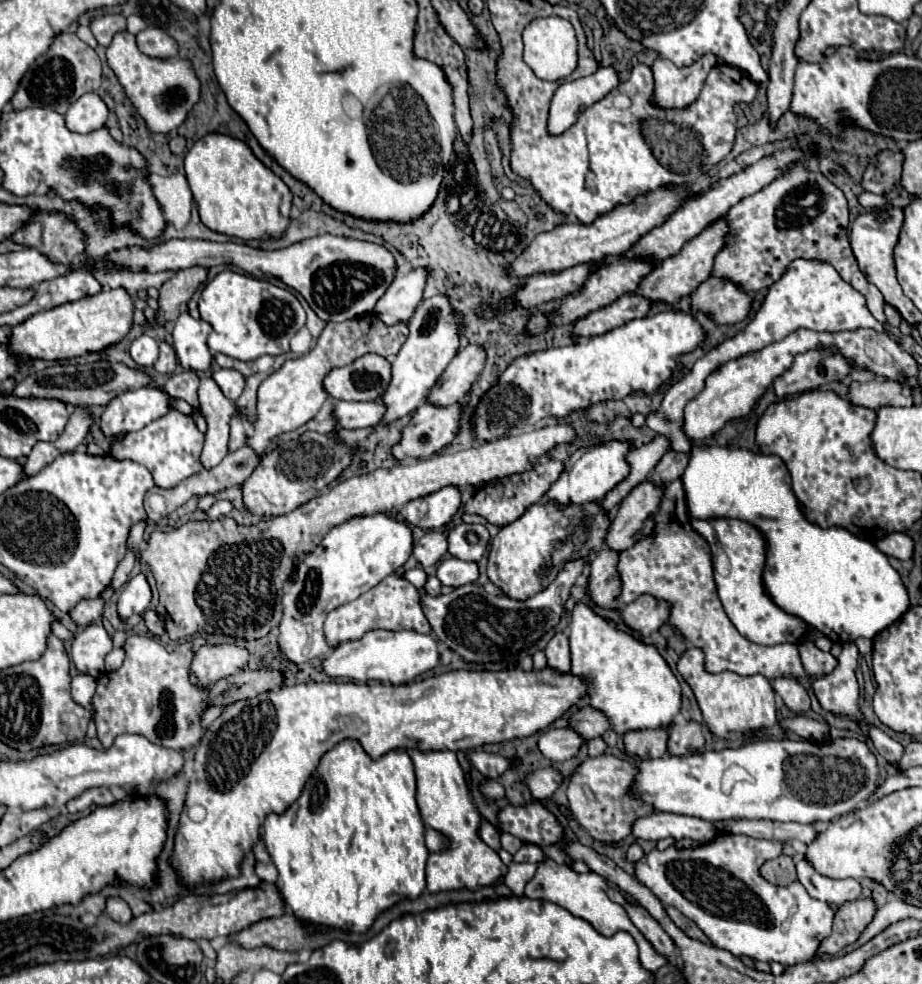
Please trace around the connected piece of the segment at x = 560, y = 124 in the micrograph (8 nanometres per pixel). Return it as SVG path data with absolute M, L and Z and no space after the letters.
M600 67L596 73L562 83L554 93L550 115L548 115L548 133L562 135L576 121L580 111L600 101L608 91L618 85L618 75L612 67Z

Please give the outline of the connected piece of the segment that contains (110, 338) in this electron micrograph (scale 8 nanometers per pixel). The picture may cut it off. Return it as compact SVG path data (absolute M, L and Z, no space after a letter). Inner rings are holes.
M110 289L102 291L94 297L84 297L74 303L58 305L50 311L40 311L28 317L26 321L12 327L10 333L10 353L18 355L22 361L30 359L44 359L44 361L58 361L58 359L72 359L86 353L102 351L110 345L116 345L132 325L132 299L124 289Z

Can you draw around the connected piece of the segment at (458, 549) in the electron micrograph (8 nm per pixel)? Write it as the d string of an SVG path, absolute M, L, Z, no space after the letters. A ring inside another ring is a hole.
M460 523L448 531L448 551L466 561L480 561L488 549L488 529L480 523Z

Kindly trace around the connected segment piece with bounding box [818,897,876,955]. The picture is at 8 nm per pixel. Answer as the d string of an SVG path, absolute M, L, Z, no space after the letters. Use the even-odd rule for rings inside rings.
M860 897L856 901L850 901L850 903L844 903L842 907L838 907L834 913L832 935L820 943L818 953L836 955L840 949L854 943L860 937L860 933L864 931L864 927L872 921L874 911L876 911L874 901L866 899L866 897Z

